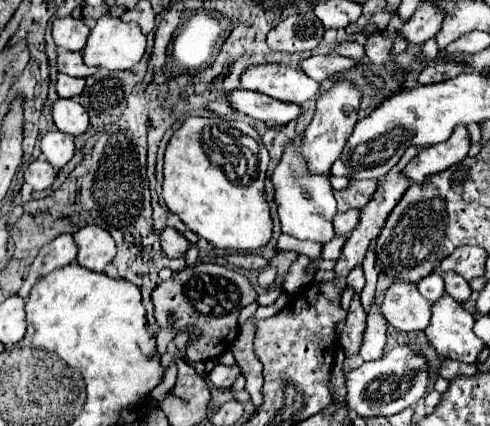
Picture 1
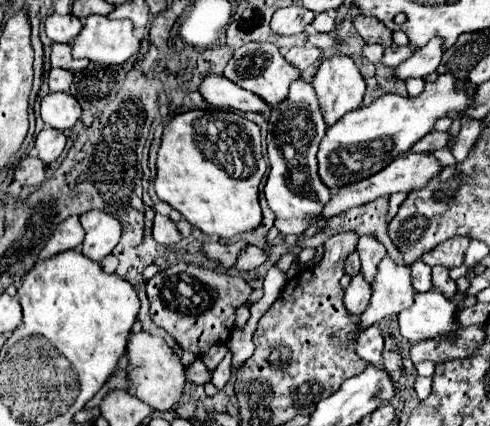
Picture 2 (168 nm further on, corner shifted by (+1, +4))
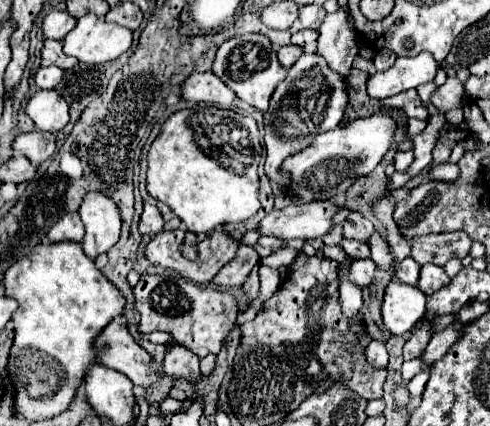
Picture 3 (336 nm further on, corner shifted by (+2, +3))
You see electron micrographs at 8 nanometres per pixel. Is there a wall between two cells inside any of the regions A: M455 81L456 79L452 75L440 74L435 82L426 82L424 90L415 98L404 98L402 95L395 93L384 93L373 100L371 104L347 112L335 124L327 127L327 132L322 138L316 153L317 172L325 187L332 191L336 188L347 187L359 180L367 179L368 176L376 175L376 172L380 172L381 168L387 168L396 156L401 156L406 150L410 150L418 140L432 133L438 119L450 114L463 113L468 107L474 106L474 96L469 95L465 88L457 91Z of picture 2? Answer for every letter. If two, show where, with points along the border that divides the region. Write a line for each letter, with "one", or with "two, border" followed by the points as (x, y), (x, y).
A: one

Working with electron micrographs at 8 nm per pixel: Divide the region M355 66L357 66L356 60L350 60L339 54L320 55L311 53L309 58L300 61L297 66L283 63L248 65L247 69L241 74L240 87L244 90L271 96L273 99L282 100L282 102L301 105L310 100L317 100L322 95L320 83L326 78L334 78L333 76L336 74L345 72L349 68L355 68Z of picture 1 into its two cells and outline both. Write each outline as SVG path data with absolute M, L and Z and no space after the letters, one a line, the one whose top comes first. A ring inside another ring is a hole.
M311 53L309 58L300 61L297 65L298 69L320 83L326 78L334 78L336 74L355 68L355 66L357 66L356 60L350 60L334 53L326 55Z
M283 63L248 65L241 74L240 87L298 105L317 100L323 93L320 82L296 65Z

